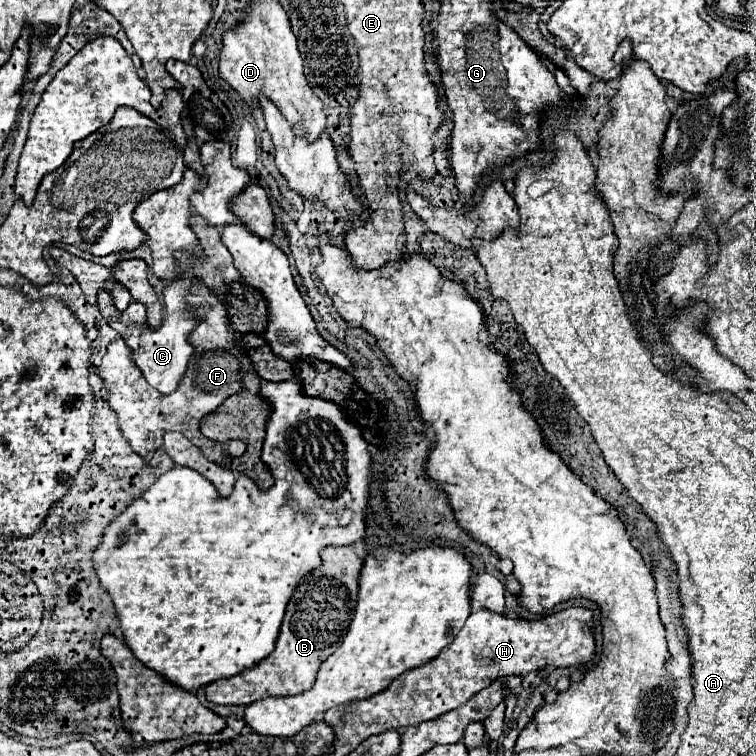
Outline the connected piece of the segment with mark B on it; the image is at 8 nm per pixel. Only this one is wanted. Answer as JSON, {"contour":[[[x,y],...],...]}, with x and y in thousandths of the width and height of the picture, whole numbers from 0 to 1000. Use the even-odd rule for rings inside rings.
{"contour":[[[433,724],[425,739],[427,747],[398,769],[390,790],[380,800],[364,861],[311,896],[298,896],[274,906],[271,917],[276,927],[290,933],[329,933],[358,919],[393,919],[414,909],[422,880],[451,853],[459,827],[467,819],[472,761],[480,747],[467,724]]]}

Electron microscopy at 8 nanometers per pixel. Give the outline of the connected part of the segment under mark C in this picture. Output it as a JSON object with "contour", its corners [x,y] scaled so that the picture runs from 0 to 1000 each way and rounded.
{"contour":[[[231,377],[221,380],[218,422],[216,422],[216,430],[210,435],[200,435],[194,430],[194,409],[192,409],[189,401],[173,398],[165,411],[155,411],[152,403],[149,403],[149,393],[139,382],[134,382],[131,390],[128,390],[128,403],[131,403],[136,419],[142,422],[142,427],[149,435],[155,435],[155,440],[176,462],[179,483],[187,488],[194,507],[216,522],[234,515],[234,509],[237,509],[237,504],[239,504],[239,499],[247,488],[247,478],[255,470],[255,456],[250,454],[250,443],[258,435],[258,430],[263,427],[263,419],[258,417],[258,409],[245,396],[247,385],[250,382],[239,382],[239,377],[237,380],[231,380]]]}

